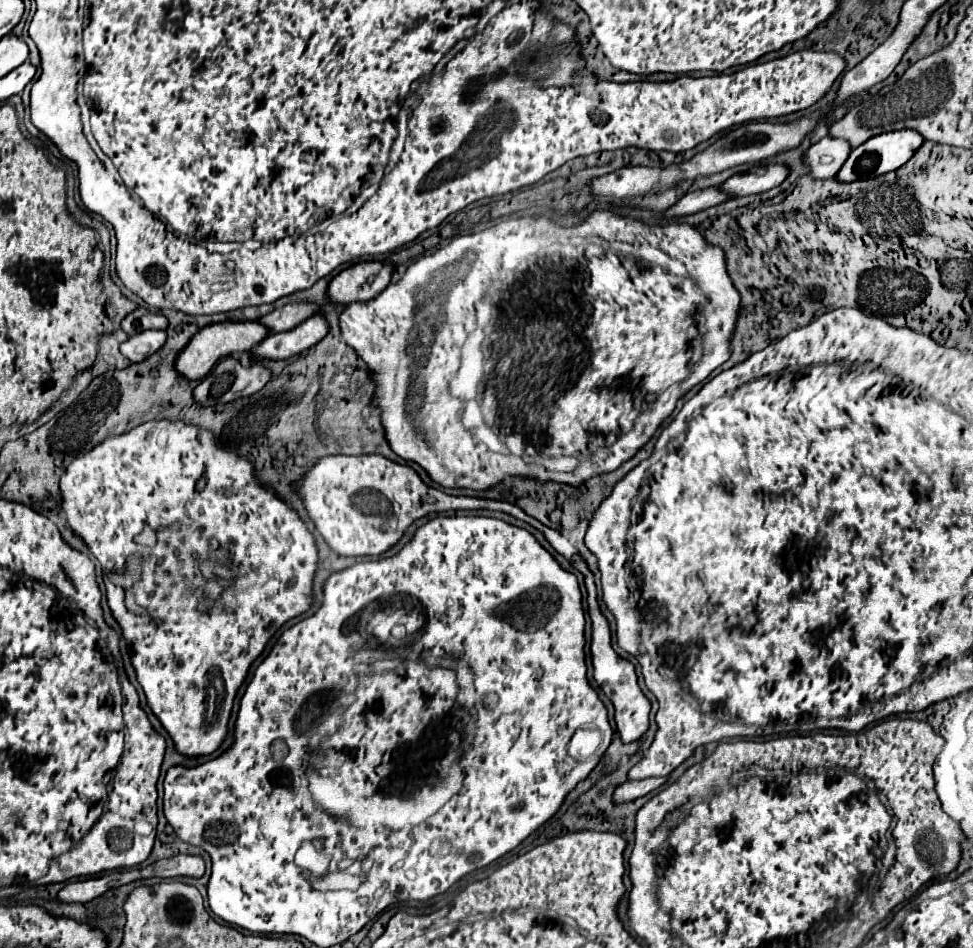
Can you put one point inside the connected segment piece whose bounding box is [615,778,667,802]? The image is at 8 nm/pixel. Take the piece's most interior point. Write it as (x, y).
(629, 791)

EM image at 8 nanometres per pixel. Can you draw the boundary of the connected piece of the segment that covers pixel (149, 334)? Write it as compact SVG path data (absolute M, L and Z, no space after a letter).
M147 330L141 334L131 336L127 342L121 346L121 354L127 356L131 362L141 362L153 352L157 352L165 344L165 330Z

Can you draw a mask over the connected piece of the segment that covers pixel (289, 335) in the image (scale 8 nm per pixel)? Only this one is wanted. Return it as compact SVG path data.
M315 314L301 322L297 328L279 332L279 334L269 334L259 346L255 346L255 360L287 360L303 350L311 348L317 344L323 336L327 334L327 324L323 316Z

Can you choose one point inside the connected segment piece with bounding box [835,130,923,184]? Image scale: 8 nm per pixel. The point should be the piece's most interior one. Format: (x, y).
(884, 153)

